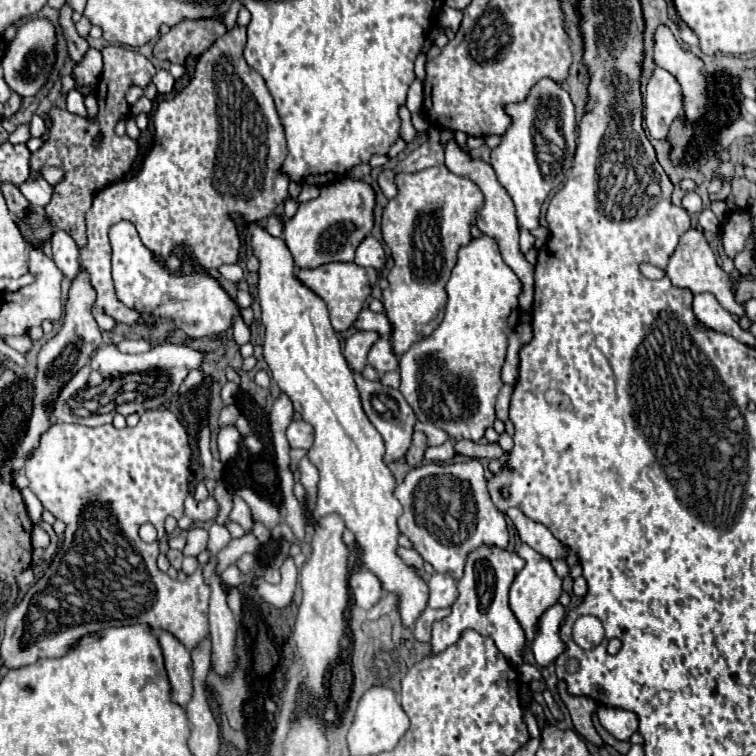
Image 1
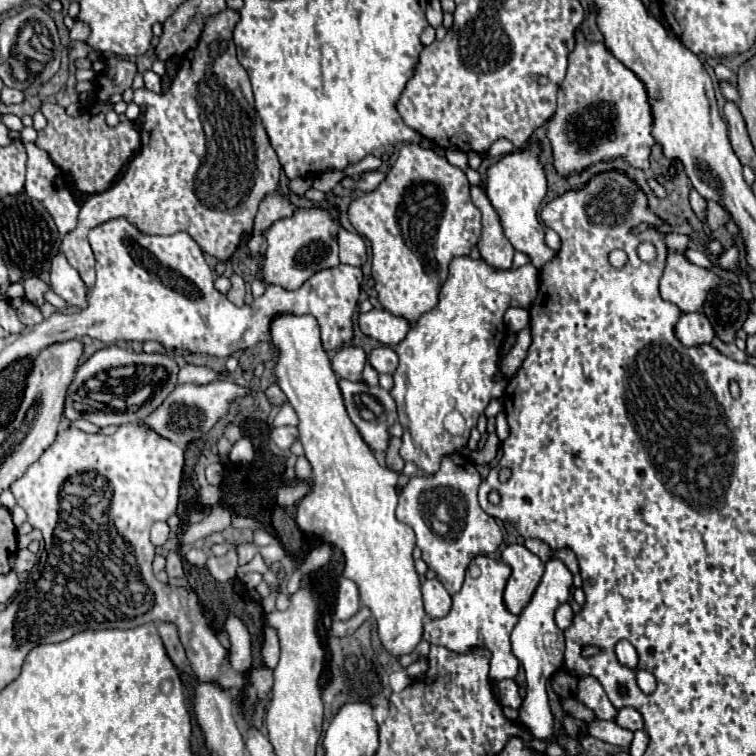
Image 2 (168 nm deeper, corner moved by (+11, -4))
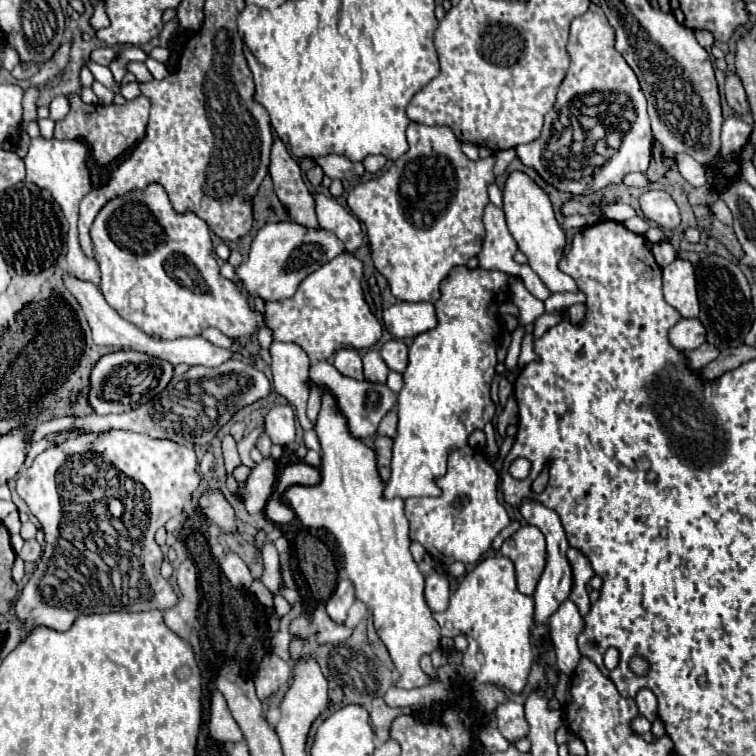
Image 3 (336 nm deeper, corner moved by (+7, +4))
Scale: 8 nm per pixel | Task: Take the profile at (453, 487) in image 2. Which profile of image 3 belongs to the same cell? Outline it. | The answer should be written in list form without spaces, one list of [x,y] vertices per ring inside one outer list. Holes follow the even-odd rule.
[[[471,446],[459,448],[449,456],[447,474],[437,478],[441,496],[405,500],[405,516],[411,526],[411,540],[419,542],[433,558],[477,564],[491,548],[495,536],[509,526],[509,516],[497,500],[497,472],[487,458]]]

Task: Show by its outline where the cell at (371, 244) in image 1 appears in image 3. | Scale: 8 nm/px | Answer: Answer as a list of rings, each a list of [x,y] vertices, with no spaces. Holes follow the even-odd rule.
[[[315,194],[313,198],[319,226],[331,230],[345,244],[347,252],[355,252],[363,244],[363,230],[359,220],[325,194]]]

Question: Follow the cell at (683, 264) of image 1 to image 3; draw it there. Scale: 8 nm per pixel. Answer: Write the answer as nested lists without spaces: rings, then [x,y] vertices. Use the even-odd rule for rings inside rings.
[[[675,260],[663,268],[663,296],[681,316],[695,318],[699,314],[695,266],[689,260]]]

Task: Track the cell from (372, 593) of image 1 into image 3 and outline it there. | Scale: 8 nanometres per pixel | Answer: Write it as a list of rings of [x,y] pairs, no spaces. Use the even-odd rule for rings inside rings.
[[[343,578],[339,580],[333,596],[327,600],[325,608],[327,608],[327,614],[335,620],[335,622],[345,622],[347,618],[347,612],[351,608],[351,604],[355,602],[355,588],[351,584],[349,578]]]

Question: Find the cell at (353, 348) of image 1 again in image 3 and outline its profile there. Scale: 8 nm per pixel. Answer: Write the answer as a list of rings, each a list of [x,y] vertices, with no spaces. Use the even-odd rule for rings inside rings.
[[[341,348],[335,352],[333,360],[335,368],[355,380],[363,380],[363,364],[361,364],[361,354],[355,348]]]

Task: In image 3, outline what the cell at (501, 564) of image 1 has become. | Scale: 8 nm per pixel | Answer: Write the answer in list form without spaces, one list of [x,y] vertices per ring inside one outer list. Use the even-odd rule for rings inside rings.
[[[487,556],[463,576],[451,594],[449,608],[433,616],[441,626],[441,636],[465,636],[467,650],[463,668],[469,682],[491,682],[501,688],[521,692],[533,662],[533,642],[529,628],[533,624],[533,598],[517,590],[513,562],[505,556]]]

